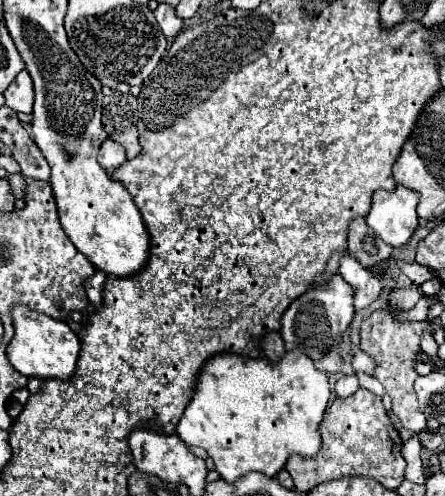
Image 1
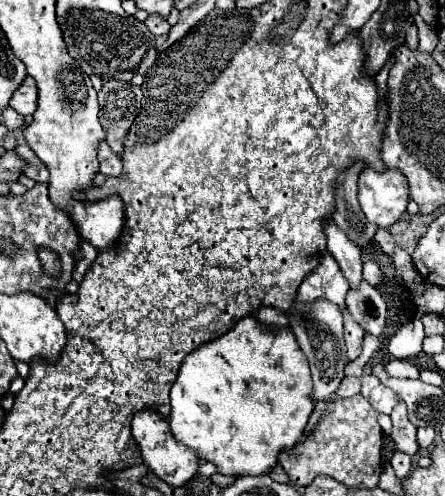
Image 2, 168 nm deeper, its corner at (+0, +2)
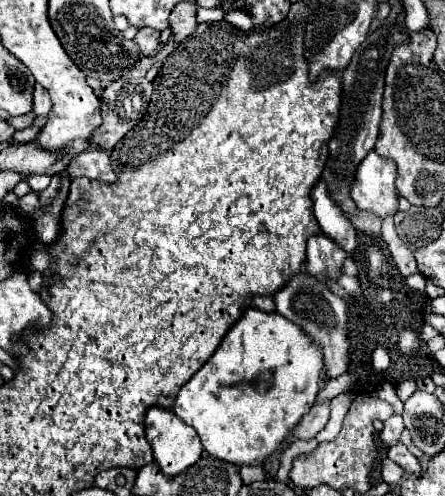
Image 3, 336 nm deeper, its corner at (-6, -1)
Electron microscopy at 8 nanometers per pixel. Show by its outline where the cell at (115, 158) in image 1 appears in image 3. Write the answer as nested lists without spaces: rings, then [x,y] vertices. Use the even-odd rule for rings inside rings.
[[[97,146],[75,156],[71,160],[71,164],[67,166],[67,172],[71,178],[87,176],[91,180],[99,180],[99,182],[107,182],[107,184],[113,184],[117,180],[117,174],[111,168],[109,154]]]

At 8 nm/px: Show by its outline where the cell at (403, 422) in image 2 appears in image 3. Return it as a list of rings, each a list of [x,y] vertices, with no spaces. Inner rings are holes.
[[[405,444],[393,446],[393,448],[387,452],[387,456],[389,456],[389,460],[393,460],[395,464],[399,464],[407,474],[421,476],[421,464],[419,464],[419,460],[407,450]]]

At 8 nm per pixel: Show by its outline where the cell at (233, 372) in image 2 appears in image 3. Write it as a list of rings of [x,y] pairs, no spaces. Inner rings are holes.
[[[247,308],[219,350],[183,386],[173,410],[193,426],[203,448],[235,466],[265,464],[313,406],[319,392],[323,352],[297,324],[279,312]]]

